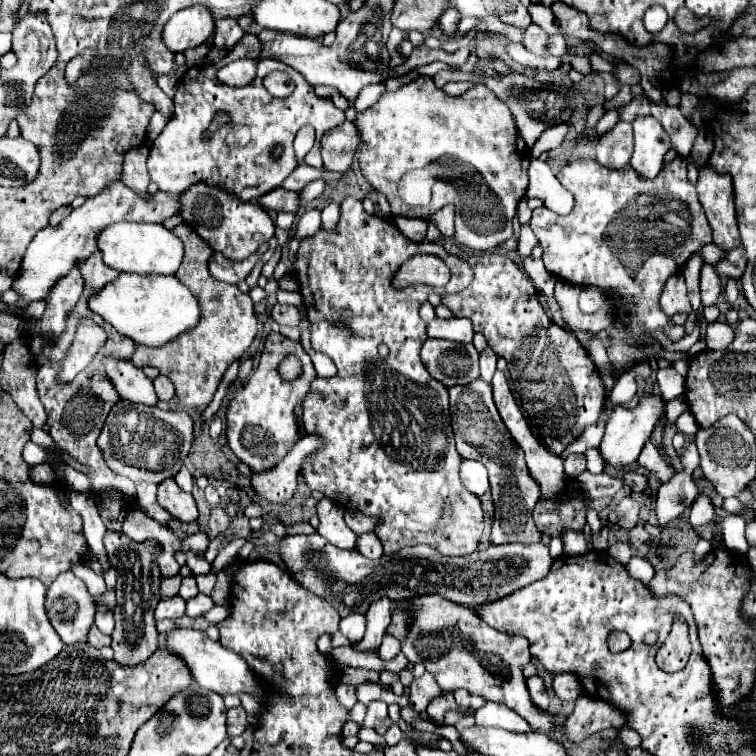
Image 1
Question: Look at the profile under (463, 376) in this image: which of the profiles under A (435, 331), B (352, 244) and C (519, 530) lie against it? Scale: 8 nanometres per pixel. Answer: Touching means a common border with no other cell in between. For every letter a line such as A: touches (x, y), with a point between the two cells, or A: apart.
A: touches (450, 339)
B: touches (427, 369)
C: touches (463, 385)

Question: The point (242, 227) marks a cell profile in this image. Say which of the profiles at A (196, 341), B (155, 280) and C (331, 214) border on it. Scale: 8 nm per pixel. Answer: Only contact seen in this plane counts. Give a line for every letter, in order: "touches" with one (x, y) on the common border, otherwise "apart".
A: touches (200, 237)
B: apart
C: apart

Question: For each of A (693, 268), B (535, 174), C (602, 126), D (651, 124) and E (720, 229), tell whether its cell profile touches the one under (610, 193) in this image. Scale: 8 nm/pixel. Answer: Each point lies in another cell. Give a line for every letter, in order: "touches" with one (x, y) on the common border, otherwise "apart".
A: touches (688, 259)
B: touches (568, 191)
C: apart
D: touches (643, 175)
E: touches (703, 211)

